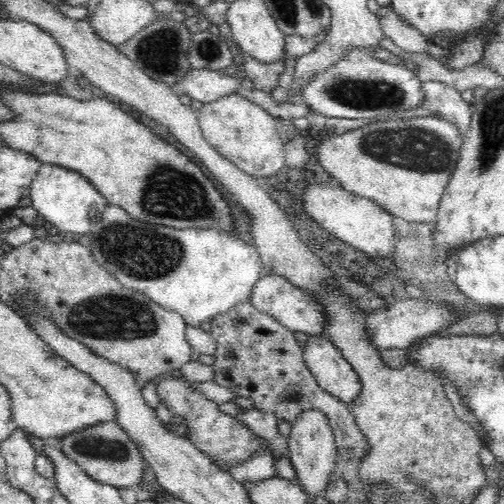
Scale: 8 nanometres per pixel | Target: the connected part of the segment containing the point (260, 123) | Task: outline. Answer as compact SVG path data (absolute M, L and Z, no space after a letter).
M238 94L207 102L197 112L204 138L221 156L257 179L278 174L285 165L285 146L276 119L260 105Z

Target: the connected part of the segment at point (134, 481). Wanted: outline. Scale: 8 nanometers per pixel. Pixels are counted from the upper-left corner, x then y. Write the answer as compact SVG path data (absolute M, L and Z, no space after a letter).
M115 420L86 426L80 432L68 434L59 440L59 446L90 478L118 490L137 488L144 476L145 460L140 449Z

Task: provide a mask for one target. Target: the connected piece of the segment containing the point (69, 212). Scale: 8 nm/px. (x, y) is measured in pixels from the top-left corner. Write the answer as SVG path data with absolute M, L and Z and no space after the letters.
M50 164L40 165L38 174L33 178L29 197L40 221L55 226L61 234L77 234L75 236L86 235L91 228L89 215L108 205L102 193L85 176L69 168Z

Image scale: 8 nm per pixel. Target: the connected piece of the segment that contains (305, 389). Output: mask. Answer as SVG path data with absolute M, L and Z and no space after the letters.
M239 302L224 314L217 314L211 318L211 333L216 337L216 361L213 364L214 381L224 387L228 387L236 397L248 398L254 403L254 408L276 415L278 421L287 421L294 425L296 420L306 412L306 410L319 410L326 415L331 430L336 437L337 452L343 460L356 460L369 452L368 441L358 429L356 418L351 414L347 405L338 398L327 394L317 384L316 378L306 367L303 360L303 346L296 340L293 331L286 328L282 323L258 310L251 302Z

